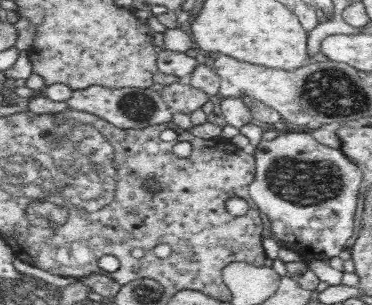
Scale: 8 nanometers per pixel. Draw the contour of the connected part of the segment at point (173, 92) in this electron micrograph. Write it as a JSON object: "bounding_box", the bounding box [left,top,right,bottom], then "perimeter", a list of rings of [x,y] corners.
{"bounding_box":[160,80,210,113],"perimeter":[[[187,80],[165,86],[160,94],[173,113],[193,113],[210,100],[210,95],[192,87]]]}

